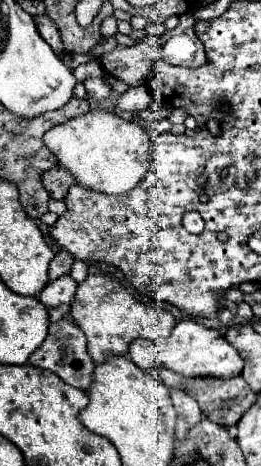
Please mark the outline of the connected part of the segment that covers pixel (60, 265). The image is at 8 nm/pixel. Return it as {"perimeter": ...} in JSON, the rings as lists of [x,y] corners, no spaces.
{"perimeter":[[[58,251],[50,263],[50,279],[54,281],[62,275],[68,275],[72,263],[74,263],[74,257],[68,251]]]}

